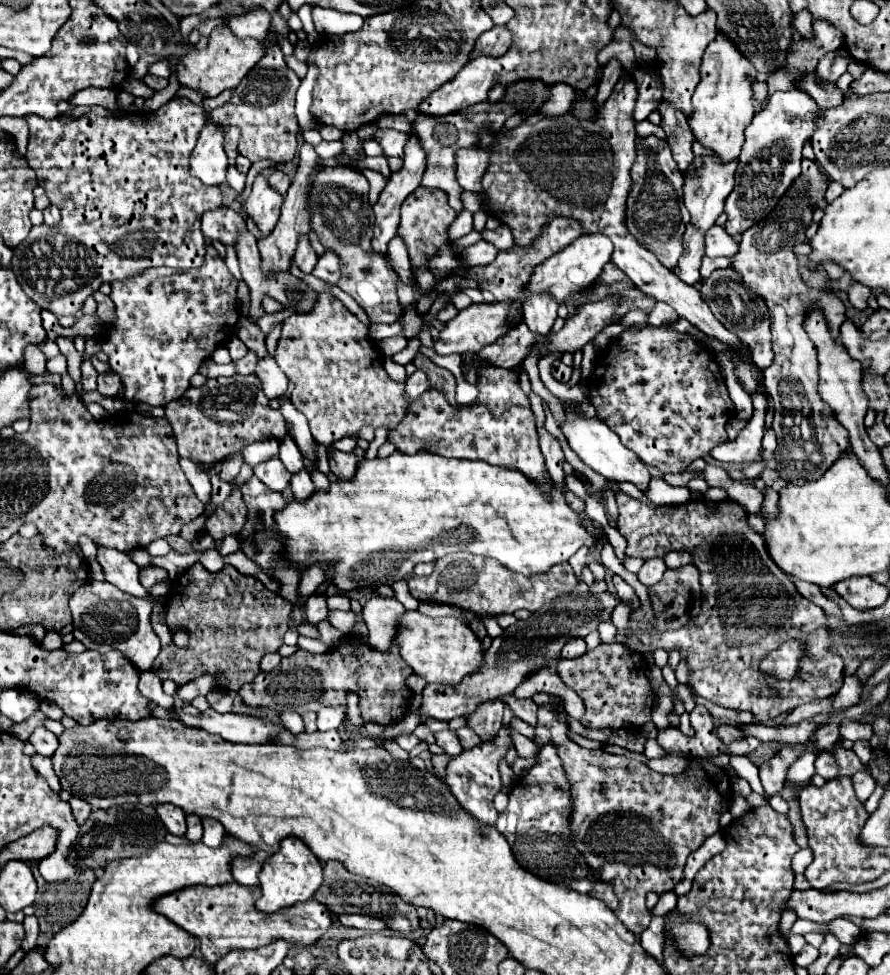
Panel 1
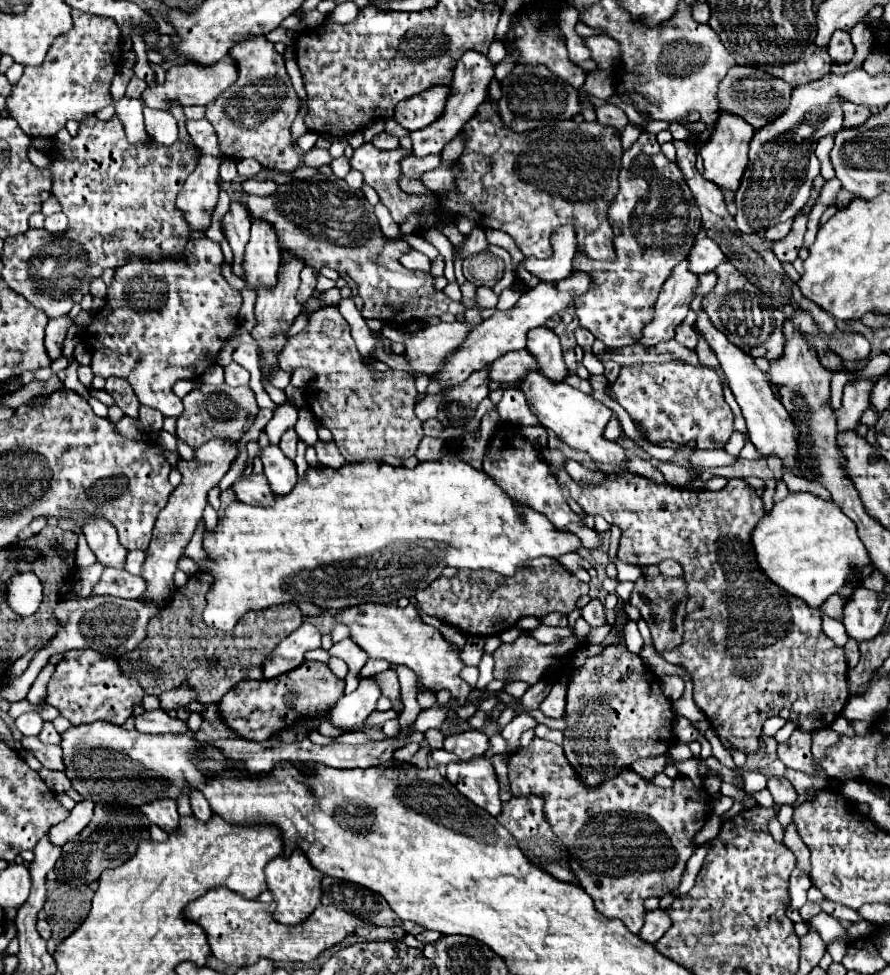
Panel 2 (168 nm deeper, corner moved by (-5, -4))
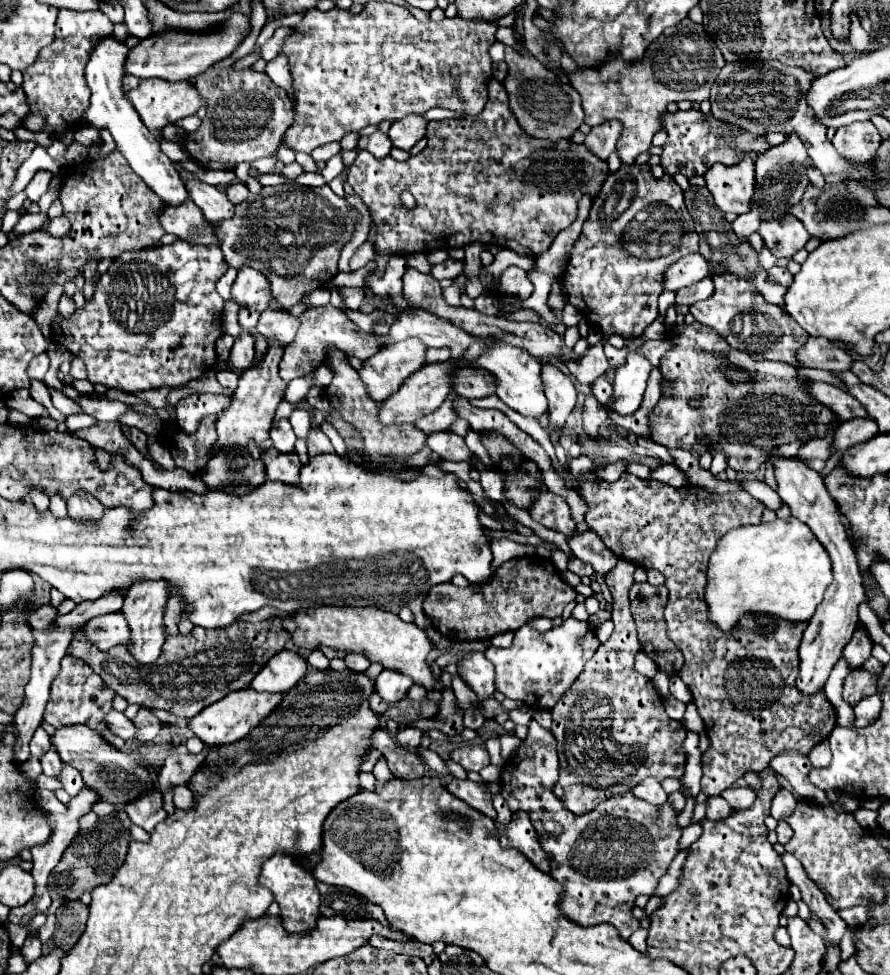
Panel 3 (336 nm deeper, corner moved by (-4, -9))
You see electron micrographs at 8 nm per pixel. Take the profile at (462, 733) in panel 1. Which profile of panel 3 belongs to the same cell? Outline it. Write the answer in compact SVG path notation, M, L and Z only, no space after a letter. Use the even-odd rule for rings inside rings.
M500 735L501 757L506 762L517 752L522 740L515 735Z

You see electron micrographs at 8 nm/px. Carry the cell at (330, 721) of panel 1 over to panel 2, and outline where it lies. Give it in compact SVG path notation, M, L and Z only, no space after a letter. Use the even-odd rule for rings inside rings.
M373 677L361 679L359 687L351 695L343 695L331 711L331 723L335 727L359 727L375 709L381 697L381 687Z

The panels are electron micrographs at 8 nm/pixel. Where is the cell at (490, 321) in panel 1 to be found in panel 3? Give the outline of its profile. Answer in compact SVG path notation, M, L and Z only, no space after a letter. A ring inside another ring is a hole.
M414 338L380 348L372 358L364 362L360 376L368 386L368 394L374 400L386 400L392 396L404 380L414 374L426 362L426 344Z

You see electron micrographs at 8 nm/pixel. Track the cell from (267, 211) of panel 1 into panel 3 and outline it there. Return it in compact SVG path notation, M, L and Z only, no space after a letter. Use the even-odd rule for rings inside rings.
M242 266L238 270L232 286L232 300L240 306L238 322L242 328L254 328L272 298L274 296L270 292L270 282L266 280L266 276L262 276L262 272L250 266Z

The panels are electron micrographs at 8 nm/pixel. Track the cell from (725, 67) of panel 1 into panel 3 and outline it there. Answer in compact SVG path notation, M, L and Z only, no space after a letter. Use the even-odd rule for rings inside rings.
M748 156L734 166L714 164L714 168L704 174L704 180L722 212L748 212L754 194L754 162Z

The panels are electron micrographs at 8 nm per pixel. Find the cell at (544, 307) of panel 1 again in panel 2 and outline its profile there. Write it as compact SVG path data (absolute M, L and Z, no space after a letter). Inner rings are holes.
M531 329L527 337L527 351L535 357L539 373L543 373L551 383L563 383L567 379L569 369L563 361L559 337L551 329Z

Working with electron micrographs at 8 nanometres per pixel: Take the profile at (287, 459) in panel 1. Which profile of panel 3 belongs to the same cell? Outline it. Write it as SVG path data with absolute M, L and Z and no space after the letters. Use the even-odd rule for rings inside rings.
M282 418L276 426L272 426L270 430L270 440L272 440L272 446L278 450L278 452L284 452L284 454L290 454L294 452L294 442L296 442L296 436L292 432L292 426L286 418Z

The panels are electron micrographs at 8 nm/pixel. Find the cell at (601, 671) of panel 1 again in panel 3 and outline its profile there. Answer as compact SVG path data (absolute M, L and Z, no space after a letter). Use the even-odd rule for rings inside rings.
M620 560L610 576L606 576L606 584L612 586L614 598L614 632L586 662L586 668L572 684L568 696L574 698L574 704L556 704L552 708L554 722L550 730L558 740L560 756L560 780L556 782L554 794L564 800L566 808L574 814L594 810L594 806L614 794L608 790L614 784L632 788L646 776L664 780L684 774L686 754L682 742L686 738L686 728L682 722L664 714L662 698L654 684L634 670L634 654L640 650L628 600L628 590L634 584L634 570L636 564Z

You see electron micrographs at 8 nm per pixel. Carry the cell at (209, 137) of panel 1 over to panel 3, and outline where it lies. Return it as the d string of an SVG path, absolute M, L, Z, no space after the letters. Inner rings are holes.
M190 196L178 208L164 208L160 224L166 232L190 242L190 244L218 244L212 224L202 216L200 208Z

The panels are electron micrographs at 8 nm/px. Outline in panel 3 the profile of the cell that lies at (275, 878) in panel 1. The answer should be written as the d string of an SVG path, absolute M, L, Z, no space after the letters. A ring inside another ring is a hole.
M274 854L272 858L268 858L262 866L262 874L260 874L260 884L266 886L268 890L272 890L274 900L280 906L280 916L282 916L282 926L286 932L308 932L314 928L316 918L320 916L318 906L320 906L320 894L316 888L316 880L312 878L310 872L304 870L304 866L300 866L296 862L294 856L286 856L286 854Z

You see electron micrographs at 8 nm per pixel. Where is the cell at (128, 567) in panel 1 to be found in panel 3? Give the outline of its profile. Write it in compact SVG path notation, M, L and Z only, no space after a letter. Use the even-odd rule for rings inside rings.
M76 492L74 496L70 496L66 506L68 506L68 516L72 516L78 522L94 522L102 520L104 516L104 506L86 492Z

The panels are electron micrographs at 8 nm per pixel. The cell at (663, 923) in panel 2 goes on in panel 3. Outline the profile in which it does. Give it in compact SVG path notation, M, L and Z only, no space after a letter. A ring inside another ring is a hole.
M638 928L636 932L634 932L634 936L630 936L628 938L628 942L638 950L638 952L646 952L646 936L648 936L648 932L646 932L646 928Z

